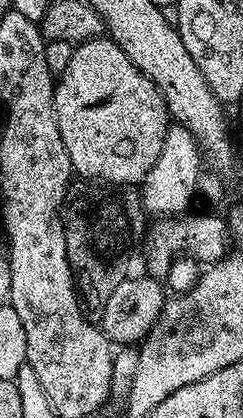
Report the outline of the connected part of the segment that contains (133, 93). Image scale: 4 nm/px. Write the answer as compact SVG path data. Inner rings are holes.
M105 35L91 38L89 41L78 44L74 48L71 55L71 63L67 63L67 71L63 71L56 78L53 87L53 106L55 107L55 119L59 123L59 135L63 139L63 147L67 147L67 155L73 164L74 174L78 178L107 185L140 186L145 179L145 173L151 171L151 166L155 163L155 159L159 159L159 151L163 151L163 139L167 135L168 127L171 124L165 101L159 95L155 83L151 83L151 79L147 79L147 75L143 75L143 71L139 71L139 67L135 67L135 63L131 63L131 59L127 59L127 55L123 55L123 51L116 41Z

